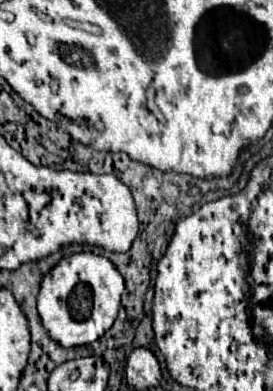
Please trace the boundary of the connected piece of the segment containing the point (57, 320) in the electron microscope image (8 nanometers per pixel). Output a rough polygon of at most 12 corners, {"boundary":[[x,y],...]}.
{"boundary":[[92,251],[62,257],[42,279],[40,319],[62,347],[114,323],[116,265]]}

